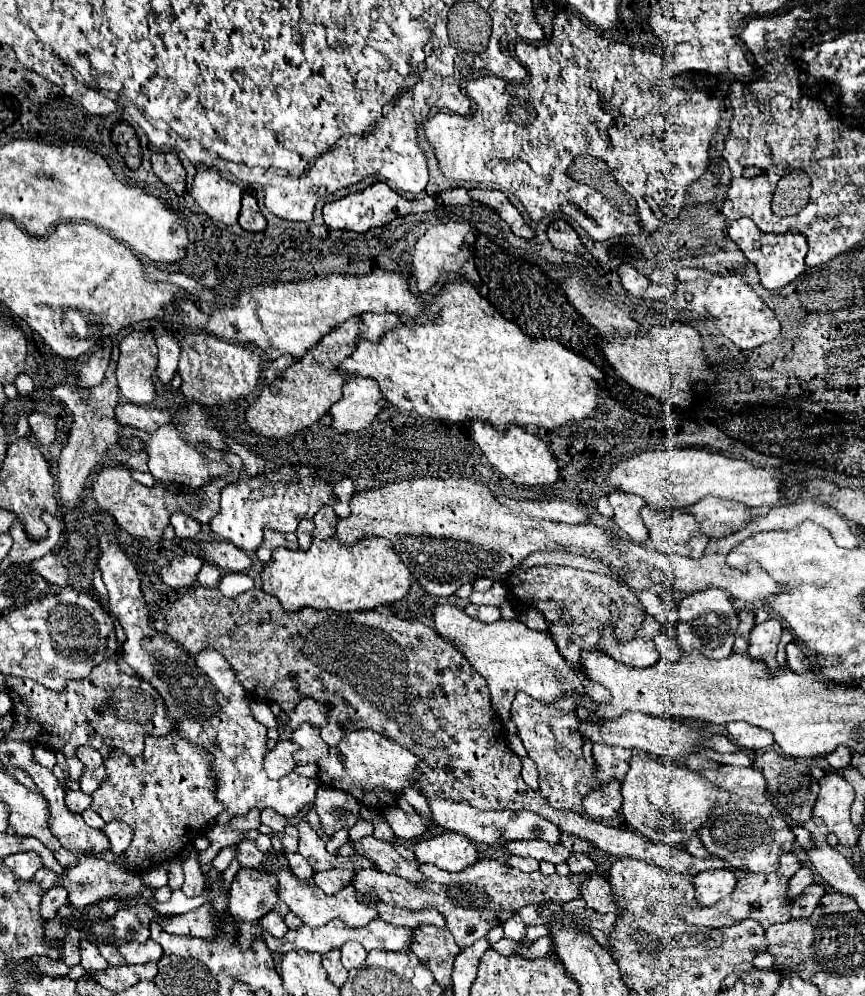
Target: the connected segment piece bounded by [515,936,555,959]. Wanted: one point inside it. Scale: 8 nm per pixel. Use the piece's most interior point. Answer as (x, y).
(542, 946)

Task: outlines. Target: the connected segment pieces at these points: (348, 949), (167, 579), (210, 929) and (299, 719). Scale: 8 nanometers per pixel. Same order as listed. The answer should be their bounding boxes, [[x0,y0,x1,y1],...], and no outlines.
[[340,941,368,969],[162,555,202,589],[164,903,218,939],[288,699,326,729]]

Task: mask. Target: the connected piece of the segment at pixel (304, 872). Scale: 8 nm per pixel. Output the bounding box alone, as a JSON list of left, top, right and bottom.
[286,853,314,879]

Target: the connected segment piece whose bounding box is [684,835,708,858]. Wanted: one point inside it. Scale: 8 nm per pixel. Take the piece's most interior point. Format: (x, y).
(693, 844)

